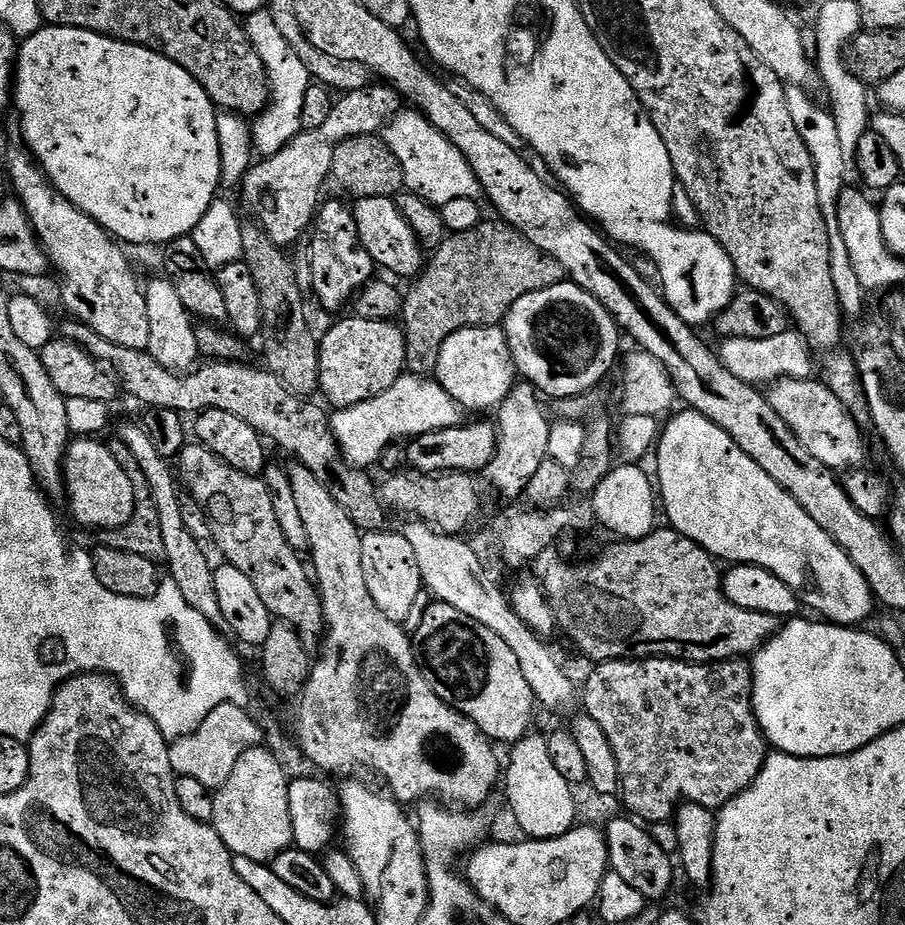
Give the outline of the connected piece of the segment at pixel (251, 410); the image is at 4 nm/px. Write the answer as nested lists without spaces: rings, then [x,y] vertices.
[[[79,322],[71,323],[65,326],[64,332],[62,332],[63,339],[73,340],[75,344],[88,351],[95,360],[99,360],[101,364],[111,369],[118,377],[123,391],[129,392],[138,403],[144,404],[145,409],[165,408],[181,414],[189,414],[188,412],[199,414],[205,408],[230,410],[230,414],[242,418],[242,422],[250,422],[250,426],[254,426],[254,430],[259,432],[265,441],[271,442],[273,440],[278,447],[285,448],[290,455],[296,456],[292,458],[305,464],[314,474],[318,474],[318,478],[328,487],[330,494],[334,494],[338,506],[342,506],[342,510],[346,510],[346,514],[350,514],[350,522],[354,522],[354,526],[358,526],[361,533],[383,532],[389,527],[388,516],[390,517],[390,512],[380,498],[377,481],[372,481],[365,469],[354,468],[344,461],[344,455],[340,452],[336,435],[332,429],[329,413],[327,411],[324,413],[318,405],[311,404],[313,402],[311,399],[295,396],[273,372],[268,371],[267,367],[251,368],[248,362],[212,360],[204,362],[208,364],[201,363],[199,367],[187,374],[171,372],[166,370],[166,366],[162,366],[162,362],[155,360],[147,350],[139,352],[138,350],[126,350],[126,346],[114,346],[114,342],[106,342],[106,338],[102,338],[102,334],[94,334],[94,330],[90,330],[90,326]]]

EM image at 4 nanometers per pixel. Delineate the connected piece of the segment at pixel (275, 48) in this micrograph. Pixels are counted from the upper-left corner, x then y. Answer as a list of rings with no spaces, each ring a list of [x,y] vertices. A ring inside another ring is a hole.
[[[267,9],[252,12],[245,17],[244,32],[250,41],[252,49],[262,58],[264,69],[268,71],[268,87],[270,95],[268,106],[251,121],[252,146],[257,157],[273,156],[284,149],[302,130],[302,104],[305,101],[306,90],[314,84],[312,75],[306,70],[302,58],[295,53],[274,23],[273,15]]]

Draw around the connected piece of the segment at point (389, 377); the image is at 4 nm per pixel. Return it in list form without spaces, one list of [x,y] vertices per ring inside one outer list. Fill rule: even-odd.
[[[349,315],[349,320],[337,319],[320,341],[319,391],[333,405],[333,409],[358,406],[370,398],[378,398],[406,372],[406,342],[399,323],[370,322],[370,318]]]

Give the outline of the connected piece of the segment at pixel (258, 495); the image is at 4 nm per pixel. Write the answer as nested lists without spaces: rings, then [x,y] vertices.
[[[199,442],[185,444],[178,463],[179,479],[187,491],[188,488],[192,491],[189,492],[191,499],[204,505],[204,512],[212,527],[212,540],[220,547],[223,559],[242,570],[242,574],[254,582],[258,598],[262,598],[272,617],[293,628],[309,650],[319,649],[326,635],[320,590],[305,561],[304,564],[300,561],[303,560],[301,553],[286,542],[282,526],[278,526],[278,517],[274,514],[270,490],[263,479],[234,470],[234,466],[222,462],[218,454]]]

